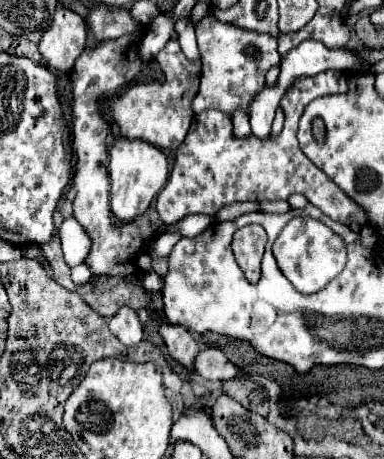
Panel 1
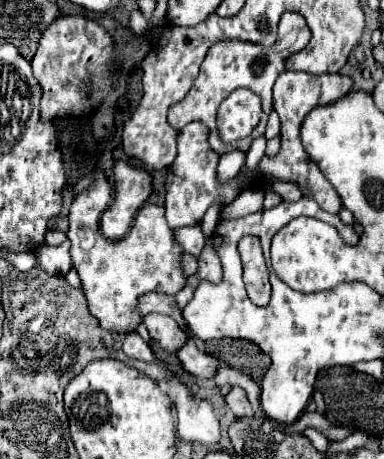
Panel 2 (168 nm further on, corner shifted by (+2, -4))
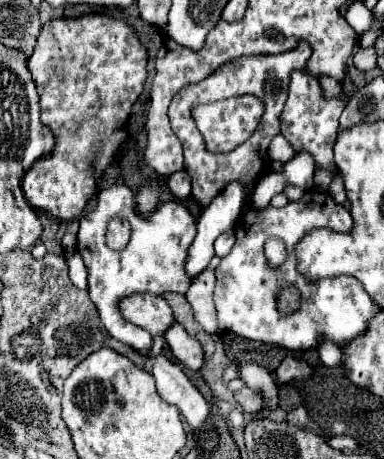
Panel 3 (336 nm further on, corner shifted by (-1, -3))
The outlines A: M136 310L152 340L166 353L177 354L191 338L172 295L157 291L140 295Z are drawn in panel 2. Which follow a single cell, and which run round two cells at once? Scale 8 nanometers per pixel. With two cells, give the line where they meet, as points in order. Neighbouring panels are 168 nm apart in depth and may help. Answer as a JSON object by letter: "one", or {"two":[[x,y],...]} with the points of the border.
{"A":{"two":[[142,318],[150,313],[167,314],[185,329]]}}

